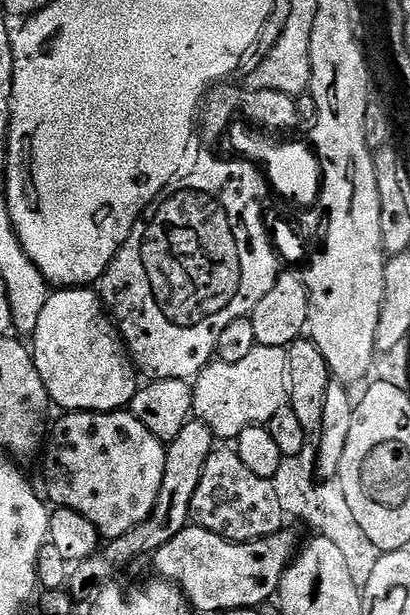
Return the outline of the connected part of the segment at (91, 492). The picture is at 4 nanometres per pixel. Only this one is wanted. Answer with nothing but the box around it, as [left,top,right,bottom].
[43,409,167,541]

